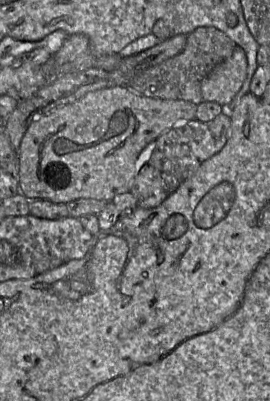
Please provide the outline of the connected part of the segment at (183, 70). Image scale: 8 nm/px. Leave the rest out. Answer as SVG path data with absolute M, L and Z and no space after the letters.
M199 27L187 35L184 49L176 56L137 73L128 85L146 97L183 100L196 105L203 102L201 84L215 66L229 58L236 43L224 32L214 27Z

